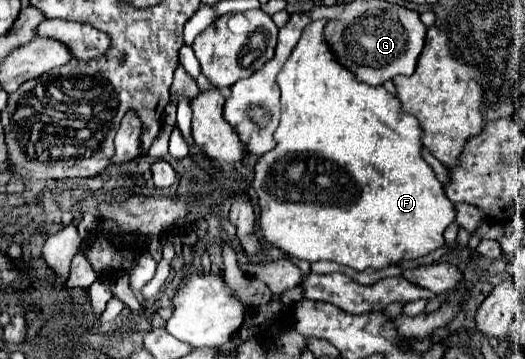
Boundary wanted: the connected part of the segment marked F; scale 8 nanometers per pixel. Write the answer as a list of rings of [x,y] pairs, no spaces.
[[[323,20],[311,22],[303,34],[301,40],[297,42],[297,46],[293,48],[291,56],[287,58],[285,66],[281,68],[281,74],[277,74],[277,84],[281,88],[281,122],[279,128],[275,130],[275,140],[277,140],[277,148],[273,152],[267,152],[267,156],[261,156],[257,166],[255,166],[255,182],[253,188],[257,192],[257,200],[259,200],[259,230],[265,236],[267,242],[271,242],[275,248],[283,250],[289,256],[295,256],[299,260],[307,260],[307,262],[319,262],[319,260],[333,260],[337,264],[349,266],[357,272],[363,272],[367,268],[373,270],[383,270],[391,264],[399,264],[403,260],[419,260],[421,256],[427,256],[431,250],[437,250],[443,246],[443,232],[455,222],[455,206],[451,204],[451,200],[447,200],[441,182],[435,178],[433,168],[423,160],[421,150],[423,150],[423,128],[419,128],[419,122],[415,120],[415,116],[407,116],[403,112],[399,112],[399,100],[391,94],[387,94],[387,90],[383,86],[369,86],[369,84],[361,84],[353,78],[353,74],[345,68],[341,68],[331,50],[325,44],[323,38]]]

